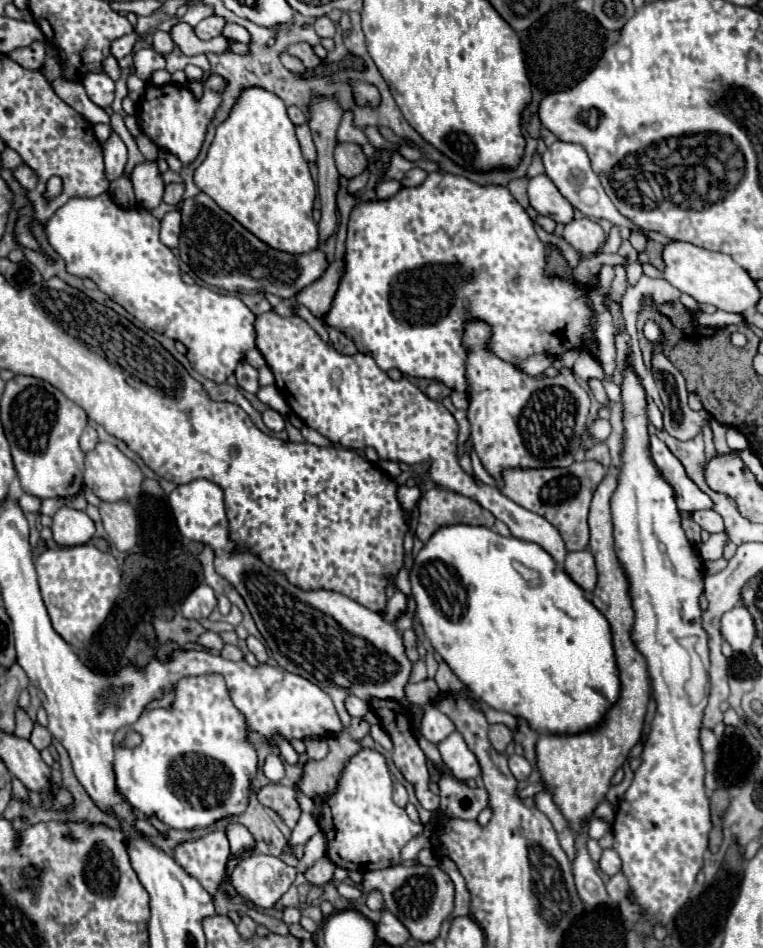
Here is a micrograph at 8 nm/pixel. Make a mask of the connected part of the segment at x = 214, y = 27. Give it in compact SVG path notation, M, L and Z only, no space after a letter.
M210 15L210 17L202 19L202 21L196 25L194 33L196 33L200 39L208 41L208 39L212 39L212 37L222 35L224 23L226 23L226 21L224 21L224 17L220 17L220 15Z

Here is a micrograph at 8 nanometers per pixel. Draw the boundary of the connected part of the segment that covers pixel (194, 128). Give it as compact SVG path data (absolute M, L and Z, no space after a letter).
M152 47L136 51L132 59L134 59L134 73L146 83L146 91L142 101L138 101L138 115L136 115L142 135L146 135L158 149L178 157L182 165L188 167L200 155L206 129L214 119L218 107L222 105L222 95L228 81L220 75L210 75L204 81L202 97L196 97L188 87L178 83L166 83L162 87L152 83L152 73L166 67L166 59L160 53L156 53Z

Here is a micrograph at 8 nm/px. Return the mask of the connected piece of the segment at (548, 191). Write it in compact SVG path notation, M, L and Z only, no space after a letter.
M536 175L528 181L528 197L538 215L550 217L562 225L568 225L574 219L572 205L568 205L568 201L560 197L556 185L552 185L552 181L548 181L548 177L544 175Z

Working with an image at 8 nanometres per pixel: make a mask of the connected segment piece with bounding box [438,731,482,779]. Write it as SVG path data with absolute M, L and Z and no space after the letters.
M454 731L448 739L444 739L438 745L438 751L444 759L444 763L452 769L456 779L474 779L480 775L480 763L476 759L476 755L468 749L464 737Z

